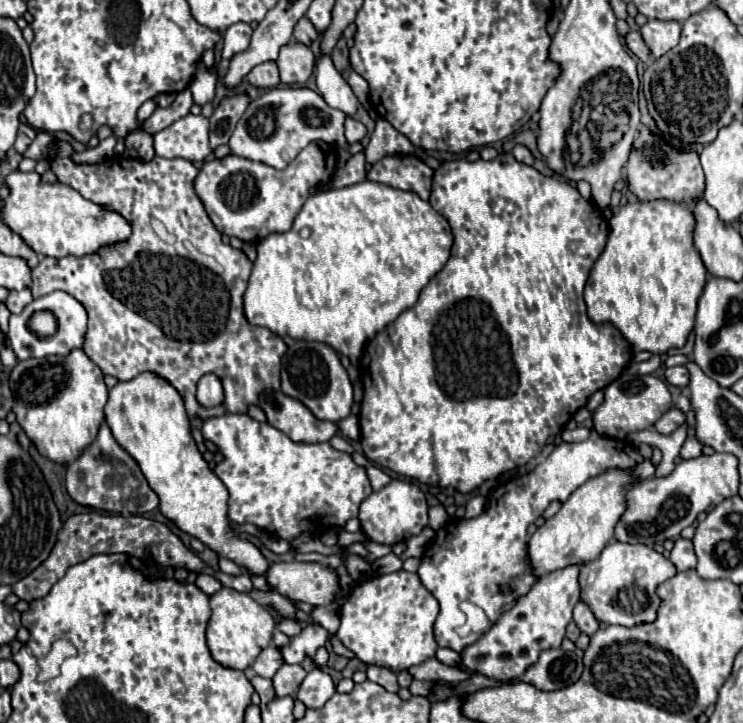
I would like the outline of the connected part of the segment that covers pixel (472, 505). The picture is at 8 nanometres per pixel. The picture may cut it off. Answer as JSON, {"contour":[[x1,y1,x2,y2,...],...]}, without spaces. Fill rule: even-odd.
{"contour":[[483,496,471,498,471,500,467,502,467,506,465,506,465,518,475,518,475,516,479,516,479,514,483,512,483,506,485,506]]}

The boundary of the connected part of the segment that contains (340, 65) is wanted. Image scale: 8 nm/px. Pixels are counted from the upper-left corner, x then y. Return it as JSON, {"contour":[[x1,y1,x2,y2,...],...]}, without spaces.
{"contour":[[341,38,339,40,339,44,333,48,333,52,331,52,331,58,333,58,333,64,335,64,335,68,337,70,345,70,347,68,347,64,349,64,349,50,347,50,347,46,345,46,345,40]]}

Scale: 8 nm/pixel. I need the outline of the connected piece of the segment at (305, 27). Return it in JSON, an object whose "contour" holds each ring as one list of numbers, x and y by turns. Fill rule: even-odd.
{"contour":[[307,18,299,20,299,24,295,26,295,32,293,32,295,42,305,44,305,46,311,46,311,44,317,40,317,36,319,36,319,34,315,32,315,28,311,28,311,22,309,22]]}

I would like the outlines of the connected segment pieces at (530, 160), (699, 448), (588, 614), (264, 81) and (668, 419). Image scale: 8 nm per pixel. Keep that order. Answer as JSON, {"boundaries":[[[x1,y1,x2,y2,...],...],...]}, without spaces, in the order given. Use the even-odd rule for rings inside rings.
{"boundaries":[[[517,144,517,146,513,148,513,156,515,156,519,162,527,164,527,166,533,166,533,164,535,164,535,158,533,158,531,150,529,150,527,146,523,146,523,144]],[[687,438,683,448,681,448,681,458,689,460,689,458,695,458,695,456,701,456,701,454,703,454,703,444,697,438]],[[581,600,581,602,577,602,577,606,575,606,575,610,573,610,573,620,577,622,577,626,581,628,581,632,585,632,585,634,595,634,597,630,599,630,599,620,595,618,595,614,591,612,591,608]],[[267,62,267,64,259,64,259,68,251,70,251,76,247,76,247,80,259,88,259,90,271,90,279,86,279,70,275,62]],[[669,408,653,426,659,434,671,434,679,424,685,422,685,414,677,408]]]}

